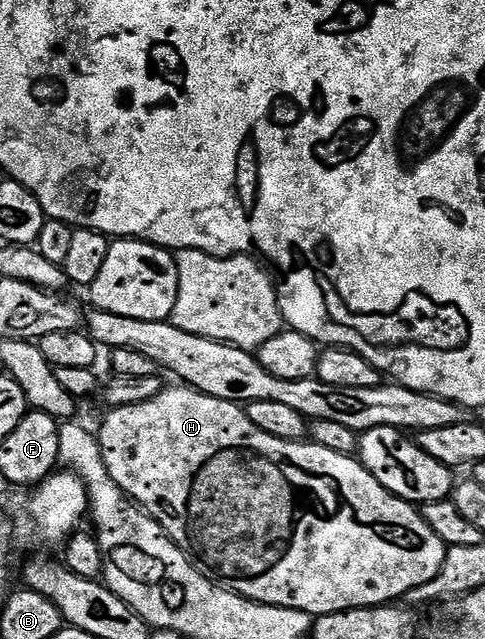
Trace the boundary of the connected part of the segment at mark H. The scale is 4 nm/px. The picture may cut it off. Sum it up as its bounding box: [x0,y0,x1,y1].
[99,385,447,617]

